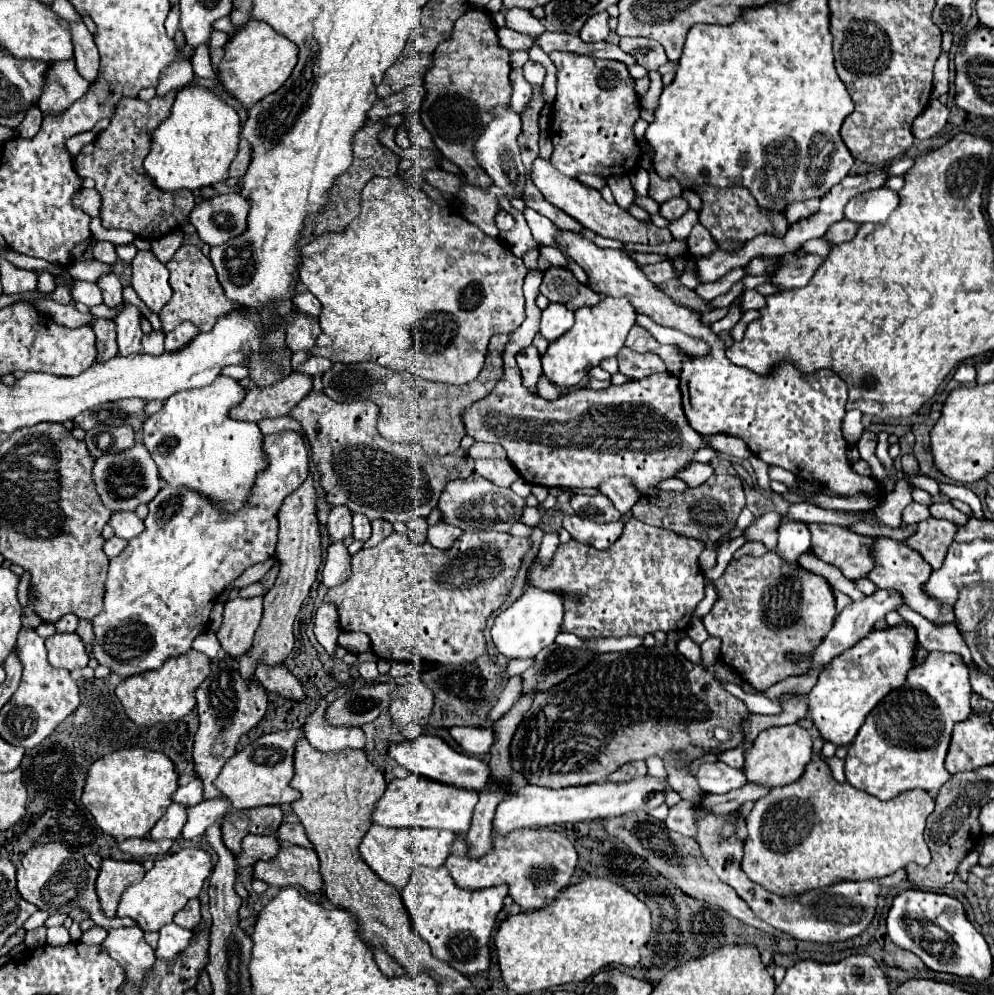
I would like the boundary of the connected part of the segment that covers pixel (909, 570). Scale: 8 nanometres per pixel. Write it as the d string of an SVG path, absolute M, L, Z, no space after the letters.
M872 537L870 543L870 557L874 559L874 567L868 571L868 579L878 587L878 589L896 589L898 593L902 593L902 597L906 599L908 607L918 611L920 615L924 615L926 619L930 619L932 623L956 623L954 615L940 615L936 601L928 599L922 591L922 585L928 581L932 567L922 559L922 555L914 549L910 549L906 543L894 541L890 537Z

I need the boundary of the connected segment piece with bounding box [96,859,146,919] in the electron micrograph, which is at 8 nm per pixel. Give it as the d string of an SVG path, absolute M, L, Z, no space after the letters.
M102 861L98 879L96 879L96 893L100 899L102 913L110 919L116 917L116 909L124 889L136 881L142 881L146 869L138 861Z

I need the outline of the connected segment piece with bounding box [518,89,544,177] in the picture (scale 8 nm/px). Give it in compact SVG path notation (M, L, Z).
M534 89L534 99L522 115L522 133L518 135L518 145L520 145L520 151L522 151L522 163L526 167L528 177L530 177L532 161L538 157L538 135L540 135L538 115L540 115L542 107L544 107L542 89Z

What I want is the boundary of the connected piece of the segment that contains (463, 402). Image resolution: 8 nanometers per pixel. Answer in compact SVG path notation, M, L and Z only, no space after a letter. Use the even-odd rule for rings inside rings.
M508 335L492 337L492 341L488 343L484 369L480 371L480 377L476 377L476 381L468 385L444 385L438 381L426 381L366 361L350 365L336 363L328 373L322 375L324 393L340 403L352 403L362 399L374 401L380 407L378 429L382 437L404 445L418 445L426 453L426 457L442 459L460 449L460 441L466 435L462 413L466 413L466 409L476 401L484 399L484 395L488 395L494 389L496 381L500 381L500 377L504 375L502 351L506 343Z

